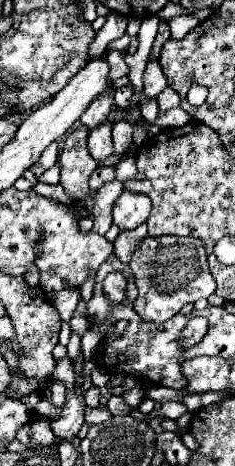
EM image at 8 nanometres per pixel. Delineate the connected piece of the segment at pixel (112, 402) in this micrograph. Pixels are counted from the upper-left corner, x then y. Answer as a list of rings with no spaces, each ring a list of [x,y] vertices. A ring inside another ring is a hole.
[[[111,395],[108,400],[107,408],[113,416],[128,414],[131,407],[128,406],[121,396]]]

